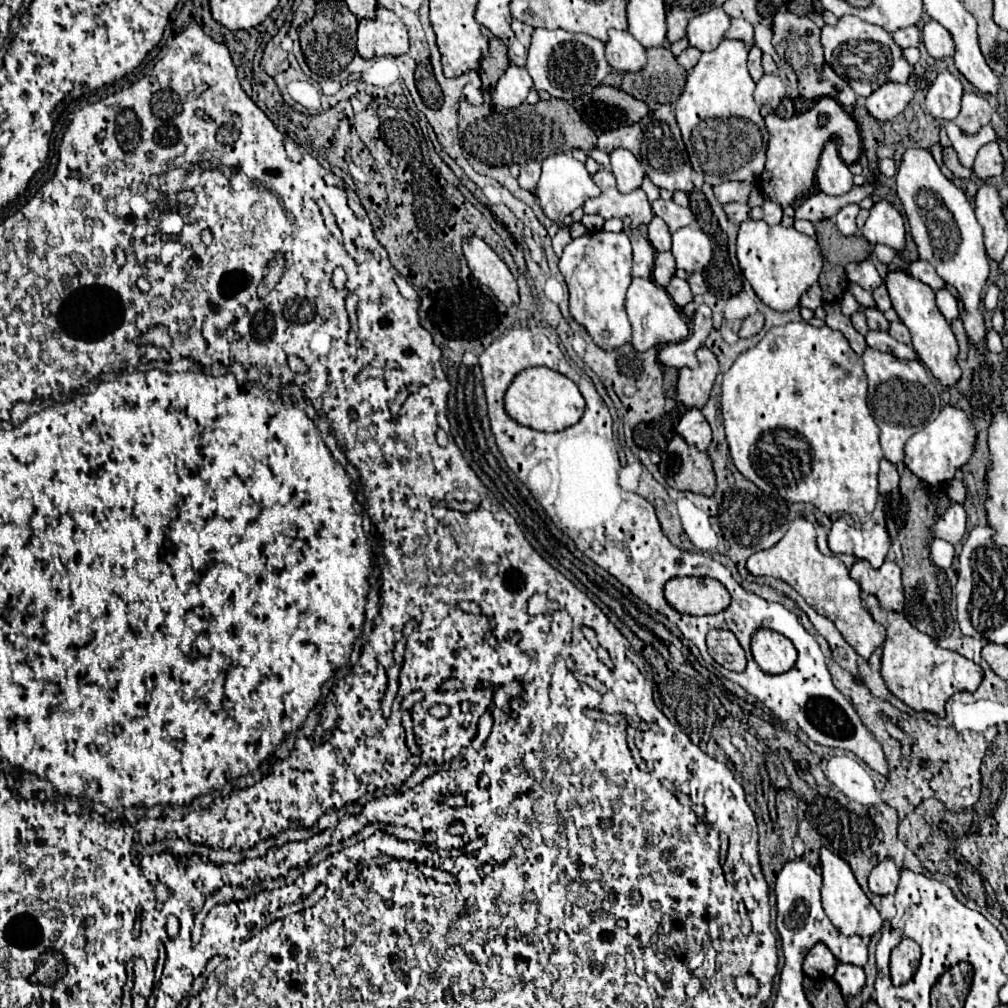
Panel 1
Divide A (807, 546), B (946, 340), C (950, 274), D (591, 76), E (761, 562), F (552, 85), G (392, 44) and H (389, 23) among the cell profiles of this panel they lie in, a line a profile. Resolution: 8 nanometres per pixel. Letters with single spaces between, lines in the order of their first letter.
A E
B
C
D F
G H

